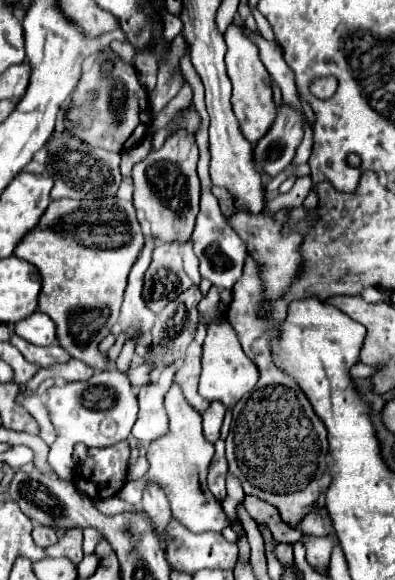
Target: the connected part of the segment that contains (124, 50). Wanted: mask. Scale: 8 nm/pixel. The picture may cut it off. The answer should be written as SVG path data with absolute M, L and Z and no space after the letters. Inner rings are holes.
M113 41L110 45L110 48L122 56L122 60L126 62L132 62L132 54L134 54L134 48L128 44L128 42Z

